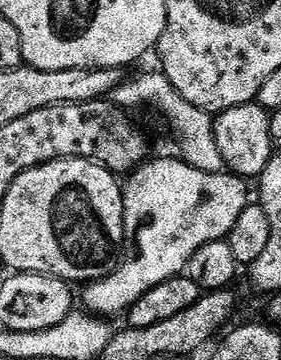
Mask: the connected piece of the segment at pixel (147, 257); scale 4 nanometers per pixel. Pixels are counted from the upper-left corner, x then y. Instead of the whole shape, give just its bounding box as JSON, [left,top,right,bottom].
[79,158,251,318]

